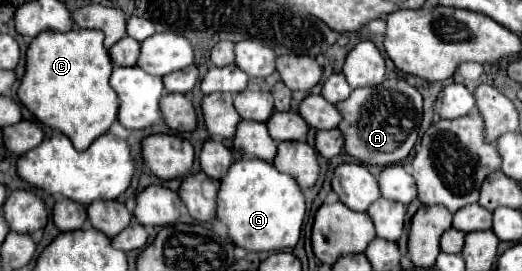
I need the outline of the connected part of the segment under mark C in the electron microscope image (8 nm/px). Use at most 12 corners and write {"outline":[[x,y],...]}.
{"outline":[[101,30],[41,32],[17,92],[87,150],[119,98]]}

